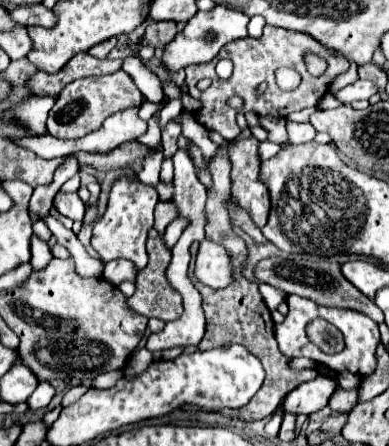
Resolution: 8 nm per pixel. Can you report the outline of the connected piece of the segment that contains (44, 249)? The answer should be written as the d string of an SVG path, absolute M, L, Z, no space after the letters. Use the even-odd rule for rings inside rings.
M36 234L32 236L32 240L30 240L30 250L32 250L32 268L34 270L42 270L50 260L52 260L52 254L50 254L50 248L48 248L48 244L44 242L44 240L40 240Z

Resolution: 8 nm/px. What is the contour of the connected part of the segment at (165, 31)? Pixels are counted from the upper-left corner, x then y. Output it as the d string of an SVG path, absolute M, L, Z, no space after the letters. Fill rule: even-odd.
M150 22L140 46L150 44L154 48L164 48L164 44L174 40L176 34L178 34L176 22Z

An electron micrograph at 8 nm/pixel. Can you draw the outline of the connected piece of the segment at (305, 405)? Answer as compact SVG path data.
M316 376L310 382L300 384L284 398L284 410L292 414L312 414L322 410L336 390L336 380L328 376Z

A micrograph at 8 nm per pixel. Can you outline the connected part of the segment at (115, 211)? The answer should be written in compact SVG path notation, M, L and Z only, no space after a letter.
M118 178L112 184L108 206L104 214L94 222L92 228L92 246L100 254L100 260L106 264L116 258L128 258L142 270L148 262L146 254L146 234L154 226L154 208L158 204L158 192L150 184L142 184L132 178Z

